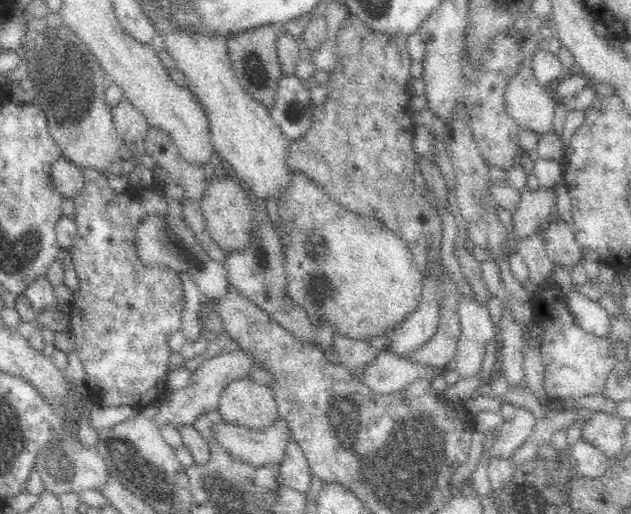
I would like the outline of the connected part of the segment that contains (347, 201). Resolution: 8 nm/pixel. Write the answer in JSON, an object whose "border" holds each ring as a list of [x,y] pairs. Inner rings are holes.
{"border":[[[352,16],[337,33],[334,43],[337,55],[334,67],[328,71],[329,82],[324,87],[327,91],[325,101],[321,106],[312,109],[311,125],[296,140],[287,141],[288,167],[292,172],[302,172],[316,180],[320,186],[326,188],[326,192],[338,201],[340,205],[350,211],[362,214],[372,214],[395,234],[402,237],[406,247],[412,254],[417,270],[423,275],[423,279],[437,271],[439,289],[439,325],[434,338],[425,347],[422,347],[408,361],[430,364],[436,368],[445,370],[452,361],[457,359],[459,344],[462,338],[462,324],[458,314],[458,301],[460,291],[456,288],[447,269],[442,265],[440,255],[441,221],[438,214],[438,206],[428,202],[429,188],[426,177],[418,167],[417,154],[414,151],[412,140],[415,135],[413,123],[413,111],[410,109],[411,95],[408,93],[410,80],[410,67],[412,67],[411,55],[403,35],[384,35],[374,33],[360,20]],[[348,109],[360,109],[360,113],[348,117],[345,112]]]}

